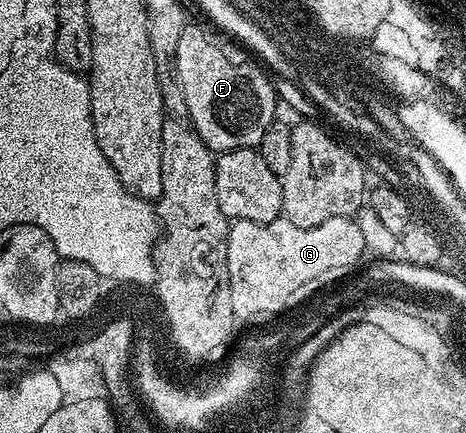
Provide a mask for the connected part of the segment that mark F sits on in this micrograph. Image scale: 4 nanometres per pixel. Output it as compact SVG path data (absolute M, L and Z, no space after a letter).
M195 22L188 23L187 28L182 31L178 41L175 75L181 78L182 91L185 93L188 106L186 119L201 138L201 142L205 142L205 146L216 154L232 152L238 148L258 149L261 138L265 138L265 130L269 130L269 126L277 119L277 112L275 112L276 87L272 77L258 63L255 64L238 64L237 61L230 60L195 25Z

